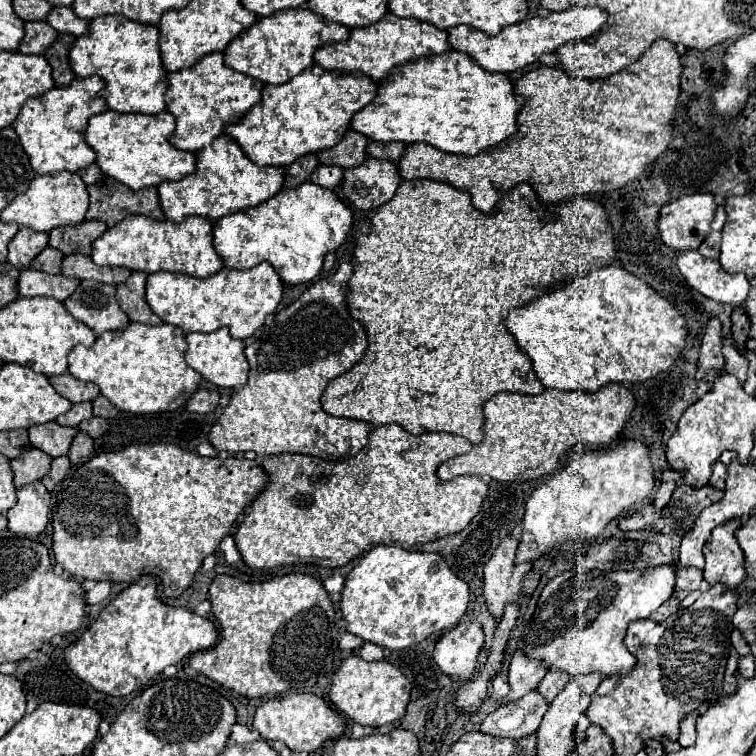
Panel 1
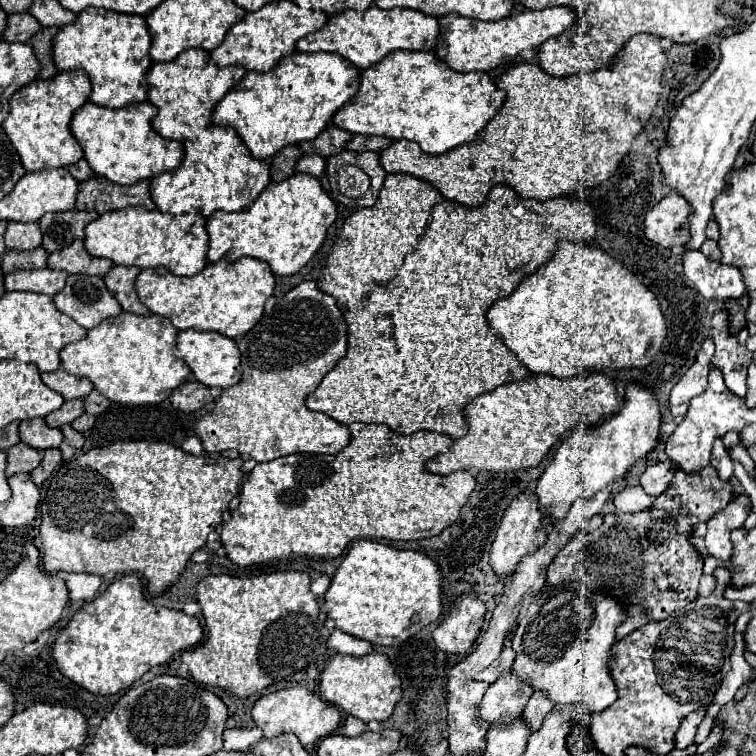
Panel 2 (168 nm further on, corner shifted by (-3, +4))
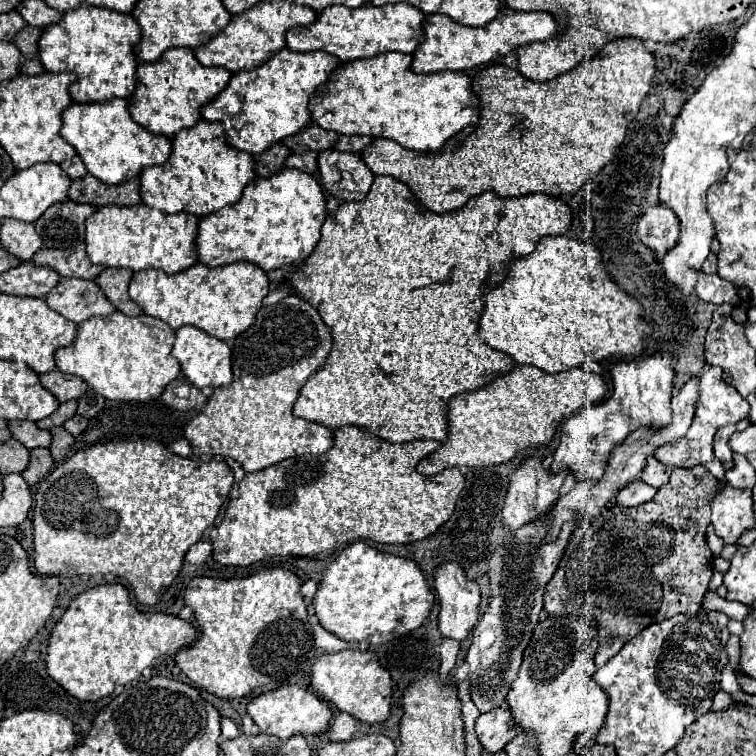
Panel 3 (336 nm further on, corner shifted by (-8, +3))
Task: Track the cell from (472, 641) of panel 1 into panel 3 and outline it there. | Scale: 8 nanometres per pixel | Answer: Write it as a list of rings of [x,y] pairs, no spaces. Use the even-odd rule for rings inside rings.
[[[442,563],[434,571],[434,591],[440,601],[440,615],[438,615],[438,629],[442,637],[452,639],[466,639],[472,627],[478,623],[478,605],[480,605],[480,589],[474,581],[466,579],[466,571],[458,563]]]

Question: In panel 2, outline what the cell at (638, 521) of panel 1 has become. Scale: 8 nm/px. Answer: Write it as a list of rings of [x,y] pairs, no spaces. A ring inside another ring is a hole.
[[[633,486],[633,488],[625,488],[623,492],[619,492],[615,496],[615,508],[619,512],[629,512],[629,514],[635,514],[635,512],[641,512],[645,508],[649,508],[653,504],[653,498],[649,498],[641,486]]]

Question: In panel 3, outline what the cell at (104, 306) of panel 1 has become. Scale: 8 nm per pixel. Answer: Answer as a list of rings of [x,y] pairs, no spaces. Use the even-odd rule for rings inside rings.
[[[62,277],[44,301],[50,309],[74,323],[82,323],[84,319],[96,315],[112,315],[116,311],[94,281],[74,277]]]

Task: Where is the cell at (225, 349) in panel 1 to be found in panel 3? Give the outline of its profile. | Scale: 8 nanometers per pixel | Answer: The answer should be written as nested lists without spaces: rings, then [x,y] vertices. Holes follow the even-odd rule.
[[[184,325],[176,331],[176,341],[174,341],[174,347],[172,347],[172,355],[178,359],[182,373],[198,389],[212,389],[212,387],[222,387],[222,385],[232,383],[230,353],[232,351],[224,341],[214,339],[214,337],[206,335],[204,331],[192,327],[192,325]]]

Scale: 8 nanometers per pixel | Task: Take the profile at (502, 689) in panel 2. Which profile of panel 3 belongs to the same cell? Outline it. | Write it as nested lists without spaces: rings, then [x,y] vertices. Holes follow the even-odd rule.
[[[494,709],[476,719],[478,741],[482,743],[484,751],[492,755],[502,751],[510,743],[510,739],[514,739],[518,733],[520,731],[512,721],[510,709]]]

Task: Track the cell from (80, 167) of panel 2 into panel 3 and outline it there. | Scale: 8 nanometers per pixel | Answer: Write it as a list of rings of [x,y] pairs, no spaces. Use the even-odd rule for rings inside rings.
[[[76,155],[76,157],[72,157],[72,159],[66,159],[66,161],[62,161],[60,163],[60,167],[66,171],[66,175],[70,177],[70,179],[78,179],[78,177],[84,177],[88,171],[86,171],[86,167],[82,165],[82,161],[80,161],[80,157]]]

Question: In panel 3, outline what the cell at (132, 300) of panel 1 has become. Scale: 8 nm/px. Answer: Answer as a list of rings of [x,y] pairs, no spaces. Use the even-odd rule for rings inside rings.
[[[104,269],[94,281],[98,283],[98,287],[104,291],[104,295],[110,299],[110,303],[114,303],[114,307],[128,315],[128,317],[136,317],[142,313],[142,309],[128,297],[128,283],[132,279],[132,271],[130,269]]]

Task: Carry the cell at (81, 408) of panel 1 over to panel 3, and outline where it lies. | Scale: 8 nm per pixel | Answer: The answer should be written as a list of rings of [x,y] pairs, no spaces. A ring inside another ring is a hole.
[[[66,401],[66,403],[60,403],[60,407],[54,411],[54,415],[40,419],[36,425],[40,429],[50,429],[50,427],[56,427],[56,425],[64,425],[64,421],[72,419],[74,415],[76,415],[76,401]]]

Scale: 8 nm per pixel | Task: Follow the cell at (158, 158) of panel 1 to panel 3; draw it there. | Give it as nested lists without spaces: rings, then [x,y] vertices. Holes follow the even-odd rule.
[[[106,99],[102,103],[70,103],[62,111],[60,135],[76,149],[86,169],[102,183],[124,183],[140,175],[144,167],[164,165],[172,153],[172,141],[154,135],[132,121],[126,99]]]

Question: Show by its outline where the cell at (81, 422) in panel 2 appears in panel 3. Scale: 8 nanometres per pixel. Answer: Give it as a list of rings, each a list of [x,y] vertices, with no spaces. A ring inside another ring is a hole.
[[[76,415],[74,419],[70,419],[70,421],[64,423],[64,429],[66,429],[68,433],[72,433],[72,435],[80,435],[80,433],[86,429],[86,425],[88,425],[88,421],[86,421],[84,417]]]

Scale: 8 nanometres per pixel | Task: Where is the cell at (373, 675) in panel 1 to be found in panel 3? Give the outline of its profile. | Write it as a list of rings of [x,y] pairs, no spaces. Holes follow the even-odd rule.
[[[344,649],[338,653],[322,655],[316,659],[314,667],[310,669],[310,679],[318,695],[330,701],[338,711],[346,711],[358,721],[380,723],[390,713],[390,699],[392,699],[390,673],[384,667],[380,667],[372,651],[362,653],[362,651]]]

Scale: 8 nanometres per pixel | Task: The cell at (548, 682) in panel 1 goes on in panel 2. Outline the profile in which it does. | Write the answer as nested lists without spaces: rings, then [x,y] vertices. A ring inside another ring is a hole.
[[[541,690],[531,696],[531,700],[527,702],[527,706],[525,706],[525,710],[523,710],[523,716],[525,716],[525,720],[529,722],[531,730],[539,730],[543,718],[549,714],[551,708],[553,708],[553,704],[549,702],[549,696],[541,694]]]

